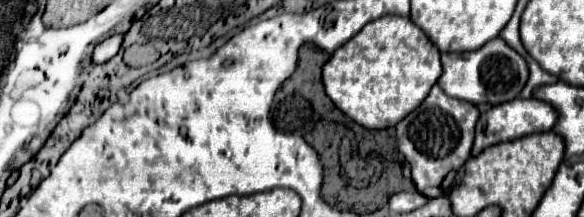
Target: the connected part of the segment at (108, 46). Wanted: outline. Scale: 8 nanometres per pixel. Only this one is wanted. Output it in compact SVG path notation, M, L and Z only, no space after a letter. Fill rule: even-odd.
M111 35L111 37L107 37L103 43L99 43L99 45L93 49L91 61L93 61L95 65L109 61L109 59L119 51L121 41L123 41L123 35Z

